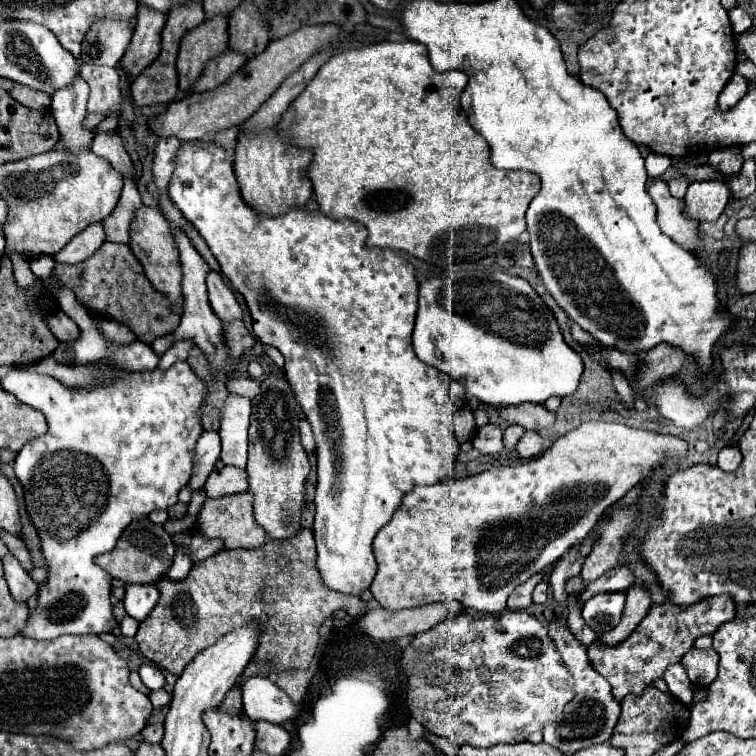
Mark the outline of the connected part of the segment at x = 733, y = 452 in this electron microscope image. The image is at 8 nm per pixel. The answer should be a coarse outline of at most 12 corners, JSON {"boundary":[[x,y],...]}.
{"boundary":[[725,446],[718,454],[718,468],[736,472],[742,456]]}

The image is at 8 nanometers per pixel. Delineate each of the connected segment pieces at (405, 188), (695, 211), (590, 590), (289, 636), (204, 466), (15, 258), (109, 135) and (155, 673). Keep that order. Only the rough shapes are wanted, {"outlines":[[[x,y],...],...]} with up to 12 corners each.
{"outlines":[[[424,44],[328,60],[282,114],[326,216],[450,266],[508,252],[498,170]],[[692,182],[686,214],[716,220],[730,198],[724,182]],[[626,566],[586,586],[580,602],[600,592],[626,592],[636,582]],[[312,530],[162,578],[136,642],[180,676],[262,618],[258,658],[306,670],[366,602],[324,586]],[[202,432],[194,450],[192,490],[204,486],[220,458],[220,436]],[[16,252],[8,253],[14,264],[16,284],[32,286],[35,275],[29,261]],[[94,130],[90,148],[112,162],[120,174],[134,174],[134,164],[116,132]],[[140,666],[142,682],[150,690],[164,688],[164,676],[156,666]]]}

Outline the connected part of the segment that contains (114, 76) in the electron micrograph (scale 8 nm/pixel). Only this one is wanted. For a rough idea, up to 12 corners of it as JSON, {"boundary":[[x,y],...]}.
{"boundary":[[80,64],[88,112],[120,116],[116,68]]}

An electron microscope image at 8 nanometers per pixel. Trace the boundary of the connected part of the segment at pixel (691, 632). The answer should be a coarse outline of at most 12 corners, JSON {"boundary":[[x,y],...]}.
{"boundary":[[716,596],[650,608],[616,646],[588,658],[622,702],[654,686],[694,640],[736,616]]}

